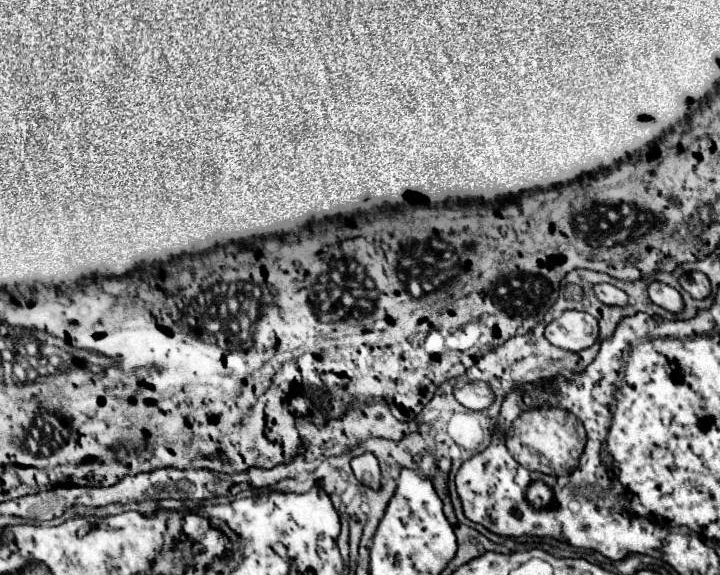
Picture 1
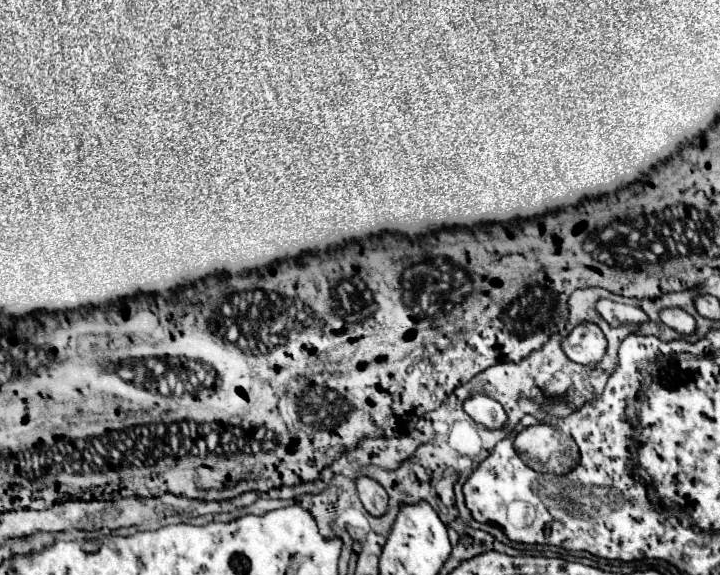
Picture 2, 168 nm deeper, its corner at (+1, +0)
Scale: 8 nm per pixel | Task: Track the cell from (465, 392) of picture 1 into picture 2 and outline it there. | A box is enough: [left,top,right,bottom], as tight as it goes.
[463,395,507,431]

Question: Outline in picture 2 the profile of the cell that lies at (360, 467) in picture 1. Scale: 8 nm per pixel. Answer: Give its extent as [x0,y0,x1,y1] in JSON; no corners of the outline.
[357,477,389,517]

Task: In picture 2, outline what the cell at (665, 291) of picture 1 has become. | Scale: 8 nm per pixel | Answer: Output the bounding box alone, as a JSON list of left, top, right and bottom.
[661,309,697,335]

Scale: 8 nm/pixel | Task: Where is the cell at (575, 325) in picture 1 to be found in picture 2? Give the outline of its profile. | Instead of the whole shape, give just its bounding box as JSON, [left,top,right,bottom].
[563,323,607,365]

